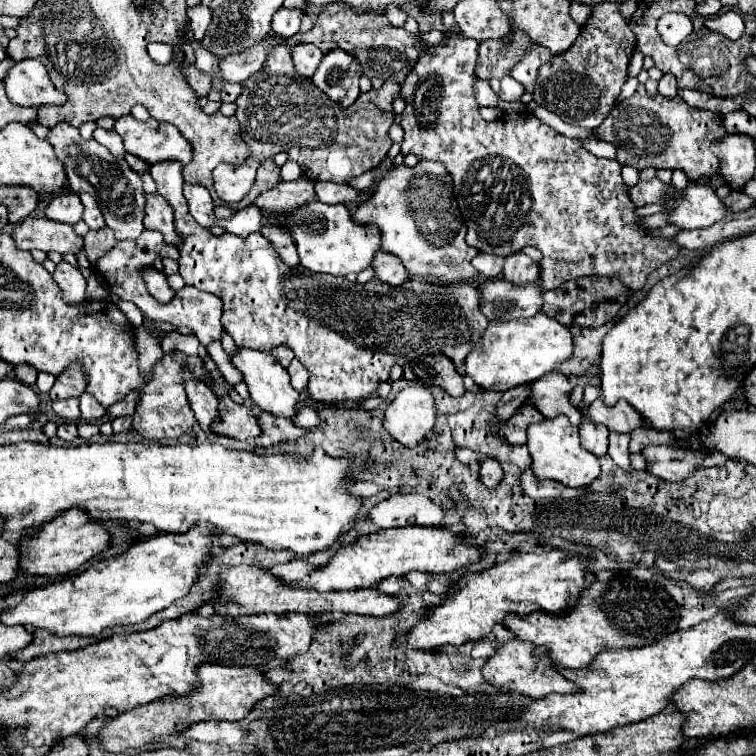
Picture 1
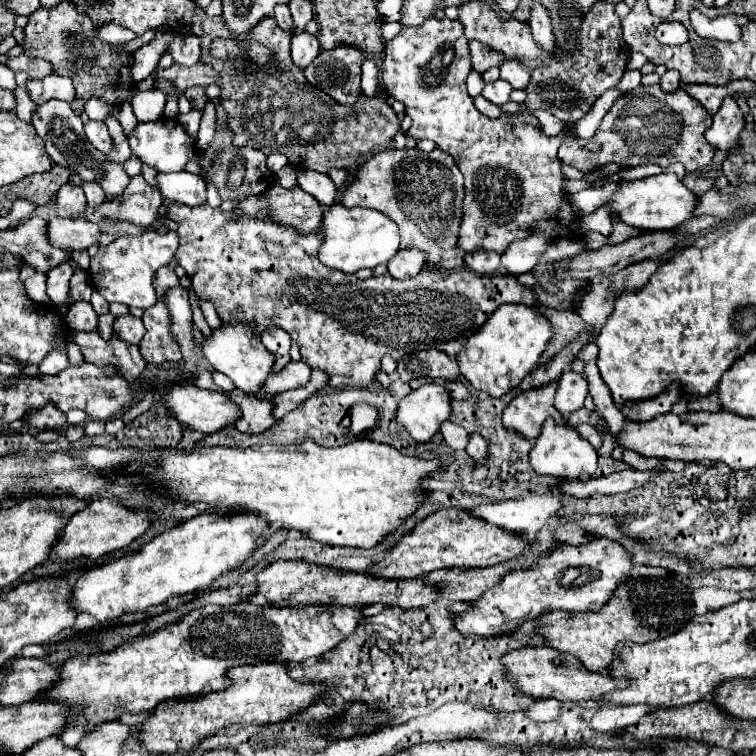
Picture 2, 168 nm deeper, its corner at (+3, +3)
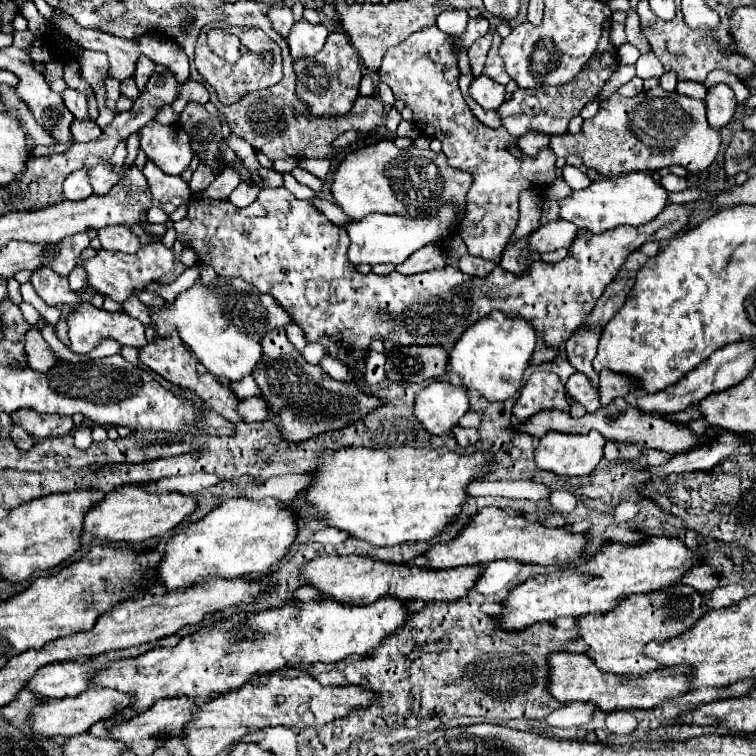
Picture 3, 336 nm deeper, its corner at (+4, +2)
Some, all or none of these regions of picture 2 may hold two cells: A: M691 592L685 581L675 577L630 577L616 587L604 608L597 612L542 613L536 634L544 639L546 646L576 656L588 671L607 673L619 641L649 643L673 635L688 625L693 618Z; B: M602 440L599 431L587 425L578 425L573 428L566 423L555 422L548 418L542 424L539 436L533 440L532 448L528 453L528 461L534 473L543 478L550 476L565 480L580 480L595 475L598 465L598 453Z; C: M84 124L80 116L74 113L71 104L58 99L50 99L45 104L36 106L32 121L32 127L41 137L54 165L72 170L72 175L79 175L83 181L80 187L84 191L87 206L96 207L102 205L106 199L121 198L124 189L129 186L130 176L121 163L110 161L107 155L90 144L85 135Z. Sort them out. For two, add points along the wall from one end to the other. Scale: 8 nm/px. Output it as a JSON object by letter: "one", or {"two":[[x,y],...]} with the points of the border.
{"A":"one","B":{"two":[[573,428],[585,439],[595,450]]},"C":{"two":[[83,182],[94,181],[106,198]]}}

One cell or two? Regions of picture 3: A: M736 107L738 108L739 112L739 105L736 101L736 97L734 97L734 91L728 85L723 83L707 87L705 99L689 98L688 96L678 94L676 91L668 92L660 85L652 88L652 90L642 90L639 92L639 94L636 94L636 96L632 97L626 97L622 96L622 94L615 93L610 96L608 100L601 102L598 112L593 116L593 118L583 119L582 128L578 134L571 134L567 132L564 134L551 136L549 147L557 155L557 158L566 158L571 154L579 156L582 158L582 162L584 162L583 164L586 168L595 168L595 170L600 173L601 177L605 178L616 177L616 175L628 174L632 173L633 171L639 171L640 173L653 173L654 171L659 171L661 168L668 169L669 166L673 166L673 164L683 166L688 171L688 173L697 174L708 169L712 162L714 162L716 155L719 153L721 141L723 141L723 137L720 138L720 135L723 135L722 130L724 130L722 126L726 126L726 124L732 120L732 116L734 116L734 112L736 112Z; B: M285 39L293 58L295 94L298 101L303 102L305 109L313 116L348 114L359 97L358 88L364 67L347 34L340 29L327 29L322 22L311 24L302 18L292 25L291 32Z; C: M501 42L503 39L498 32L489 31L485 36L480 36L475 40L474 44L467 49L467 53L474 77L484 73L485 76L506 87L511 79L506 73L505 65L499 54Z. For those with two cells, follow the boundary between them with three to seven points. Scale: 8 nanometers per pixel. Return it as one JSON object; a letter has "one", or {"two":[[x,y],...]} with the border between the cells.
{"A":{"two":[[704,99],[706,121],[713,128],[721,131]]},"B":{"two":[[330,30],[319,50],[310,56],[293,59]]},"C":{"two":[[493,32],[487,52],[483,72]]}}

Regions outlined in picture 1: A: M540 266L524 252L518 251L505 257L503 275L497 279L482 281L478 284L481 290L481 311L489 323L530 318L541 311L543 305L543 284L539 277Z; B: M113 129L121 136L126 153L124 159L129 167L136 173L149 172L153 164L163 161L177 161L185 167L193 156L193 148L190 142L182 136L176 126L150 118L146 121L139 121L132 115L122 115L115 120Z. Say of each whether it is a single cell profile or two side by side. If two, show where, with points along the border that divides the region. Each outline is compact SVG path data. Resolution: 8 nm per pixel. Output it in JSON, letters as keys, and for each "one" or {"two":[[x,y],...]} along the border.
{"A":{"two":[[502,275],[505,279],[516,284],[527,283],[538,278]]},"B":{"two":[[127,153],[140,157],[151,166]]}}

